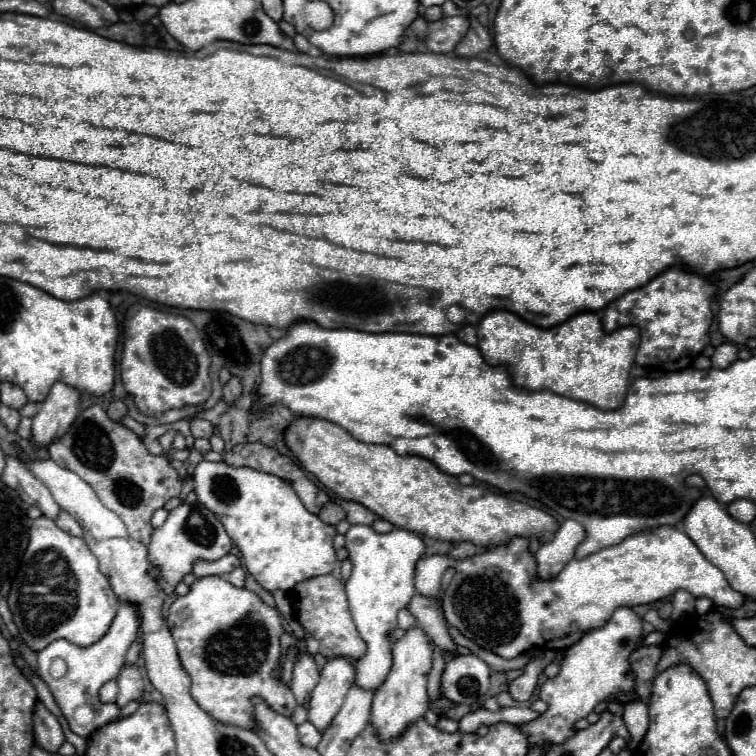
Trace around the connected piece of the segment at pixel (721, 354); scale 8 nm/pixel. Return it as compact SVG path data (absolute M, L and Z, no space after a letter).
M724 343L724 345L720 345L716 351L714 351L714 355L712 355L712 367L716 367L716 369L726 369L730 363L734 363L736 361L736 355L738 351L736 351L736 347L732 345L732 343Z

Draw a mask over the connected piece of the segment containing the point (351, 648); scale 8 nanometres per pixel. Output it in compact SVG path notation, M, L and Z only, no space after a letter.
M332 575L310 577L308 581L302 581L292 591L288 591L288 599L290 599L290 605L294 601L294 615L296 615L298 623L304 627L304 631L320 641L320 655L324 655L326 659L336 657L336 655L360 659L364 655L366 645L360 639L356 625L350 617L348 599L346 599L346 591L344 591L342 581L338 581Z

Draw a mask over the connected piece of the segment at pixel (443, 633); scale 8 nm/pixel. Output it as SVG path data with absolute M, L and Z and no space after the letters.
M416 593L410 599L410 603L406 605L406 609L416 617L416 625L420 625L420 629L424 629L426 635L430 639L434 639L434 643L440 649L444 649L444 651L456 649L456 643L448 635L448 625L446 625L444 613L440 609L440 603L436 599Z

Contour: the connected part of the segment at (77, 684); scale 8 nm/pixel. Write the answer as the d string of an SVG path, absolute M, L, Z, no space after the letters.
M120 601L118 615L114 617L108 633L94 645L82 649L78 645L66 643L64 639L48 645L38 653L38 675L50 685L50 691L62 709L70 729L78 733L80 737L92 735L96 729L102 725L116 721L118 719L118 705L116 703L102 703L98 699L98 689L110 681L116 679L124 665L124 655L130 647L132 641L138 637L138 627L140 627L140 615L138 615L138 605Z

